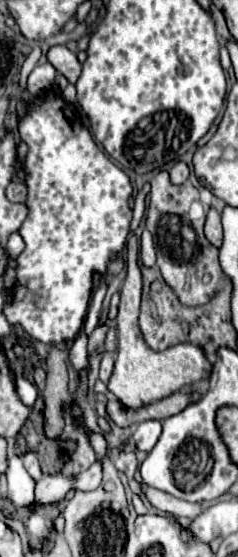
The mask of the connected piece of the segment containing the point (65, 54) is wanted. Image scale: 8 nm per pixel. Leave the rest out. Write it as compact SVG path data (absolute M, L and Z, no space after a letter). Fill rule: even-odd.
M54 46L48 50L48 60L58 72L62 72L68 78L70 84L76 84L82 72L82 64L78 62L74 52L70 52L66 46Z

